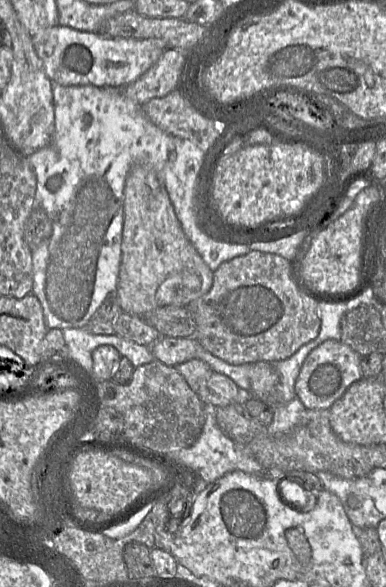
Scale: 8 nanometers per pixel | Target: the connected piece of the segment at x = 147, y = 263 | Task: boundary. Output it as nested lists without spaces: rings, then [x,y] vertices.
[[[52,83],[52,95],[54,105],[52,140],[49,145],[28,157],[36,175],[34,208],[42,208],[53,225],[51,237],[32,250],[33,288],[31,293],[36,295],[42,305],[47,327],[49,329],[86,327],[111,291],[116,291],[122,312],[136,316],[143,316],[162,306],[186,306],[206,294],[213,283],[213,268],[203,258],[202,249],[198,243],[191,243],[184,233],[164,182],[159,177],[159,151],[162,152],[163,157],[163,145],[173,148],[180,146],[180,149],[187,153],[190,150],[197,150],[197,146],[189,140],[172,136],[153,124],[142,111],[141,105],[124,94],[124,87],[62,86]]]

